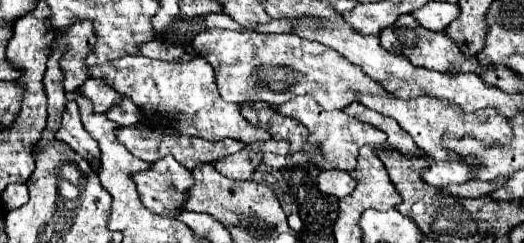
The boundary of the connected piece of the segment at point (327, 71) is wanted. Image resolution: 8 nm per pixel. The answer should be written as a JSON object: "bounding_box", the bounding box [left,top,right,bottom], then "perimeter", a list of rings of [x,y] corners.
{"bounding_box":[190,29,386,109],"perimeter":[[[206,29],[190,41],[196,55],[204,57],[214,73],[220,97],[230,103],[266,101],[270,105],[286,103],[294,97],[308,95],[324,109],[342,109],[356,101],[352,91],[386,93],[380,83],[370,79],[336,51],[298,37],[296,33],[256,33],[256,31],[226,31]]]}

